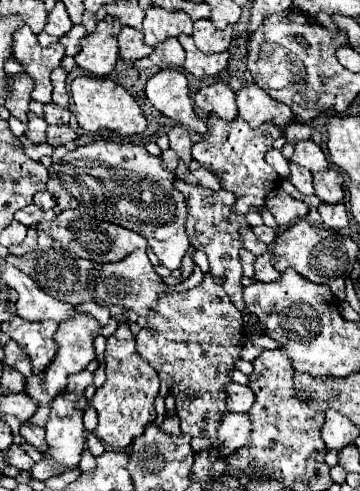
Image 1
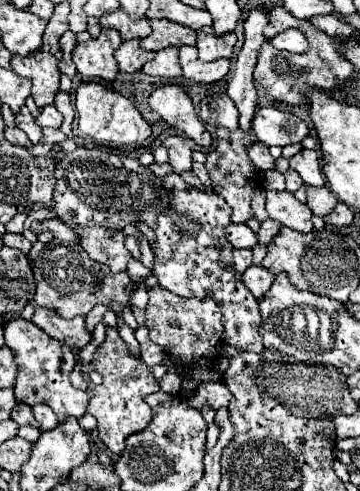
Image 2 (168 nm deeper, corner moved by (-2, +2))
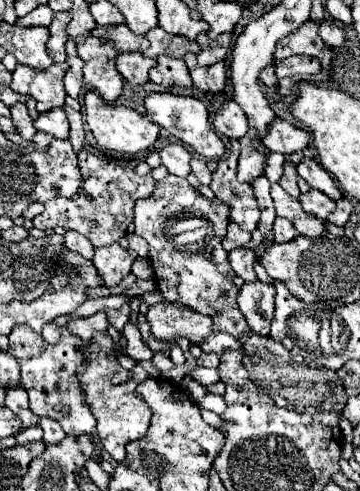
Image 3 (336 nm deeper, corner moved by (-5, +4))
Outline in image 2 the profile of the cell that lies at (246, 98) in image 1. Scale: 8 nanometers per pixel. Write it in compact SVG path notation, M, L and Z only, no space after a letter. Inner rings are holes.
M274 107L256 109L252 131L258 137L258 141L266 147L286 147L290 143L302 143L310 133L308 125L302 119L288 111L278 111Z

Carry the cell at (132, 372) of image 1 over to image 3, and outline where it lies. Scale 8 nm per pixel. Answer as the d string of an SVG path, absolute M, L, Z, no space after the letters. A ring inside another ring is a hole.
M105 331L93 333L93 339L87 343L87 357L85 357L83 365L77 369L77 377L79 377L81 387L85 389L85 401L89 403L89 409L97 419L97 435L99 435L105 451L115 461L123 461L125 445L147 433L149 421L151 421L151 409L143 401L143 397L135 391L139 385L139 379L135 375L119 385L115 385L111 381L117 367L121 367L121 365L119 365L117 353L115 353L115 343L109 337L109 333L105 333Z

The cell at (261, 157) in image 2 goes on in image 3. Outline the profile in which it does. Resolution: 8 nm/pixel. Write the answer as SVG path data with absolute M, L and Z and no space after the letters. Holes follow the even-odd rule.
M249 127L247 135L239 139L241 155L239 155L239 165L237 165L237 177L239 181L245 181L245 183L251 183L259 175L263 175L263 169L267 163L267 155L253 147L255 137L257 137L257 129Z

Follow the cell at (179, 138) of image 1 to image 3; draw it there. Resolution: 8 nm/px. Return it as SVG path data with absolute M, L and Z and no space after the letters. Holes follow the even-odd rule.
M169 143L161 149L161 163L167 167L169 173L187 177L191 173L191 153L181 145L181 143Z

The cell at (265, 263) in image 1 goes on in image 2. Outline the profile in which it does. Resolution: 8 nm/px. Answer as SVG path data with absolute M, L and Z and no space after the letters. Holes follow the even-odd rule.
M252 265L242 275L242 283L250 289L250 293L256 297L256 301L260 301L262 295L266 295L272 281L274 281L274 275L270 275L270 271L266 271L264 267L256 267L256 265Z

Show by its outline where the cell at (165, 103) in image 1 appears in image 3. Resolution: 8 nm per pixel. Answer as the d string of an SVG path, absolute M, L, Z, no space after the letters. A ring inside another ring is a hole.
M151 93L145 99L145 109L147 109L147 115L151 121L165 127L173 137L177 137L181 143L185 143L189 149L193 149L203 159L221 159L223 157L225 145L213 131L209 119L207 119L209 117L207 107L199 99L173 95L173 93Z

